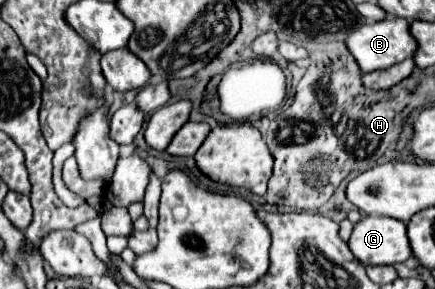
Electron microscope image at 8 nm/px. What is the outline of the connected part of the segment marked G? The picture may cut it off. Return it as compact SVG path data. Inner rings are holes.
M365 216L353 226L349 250L365 266L405 262L411 256L407 226L391 218Z

